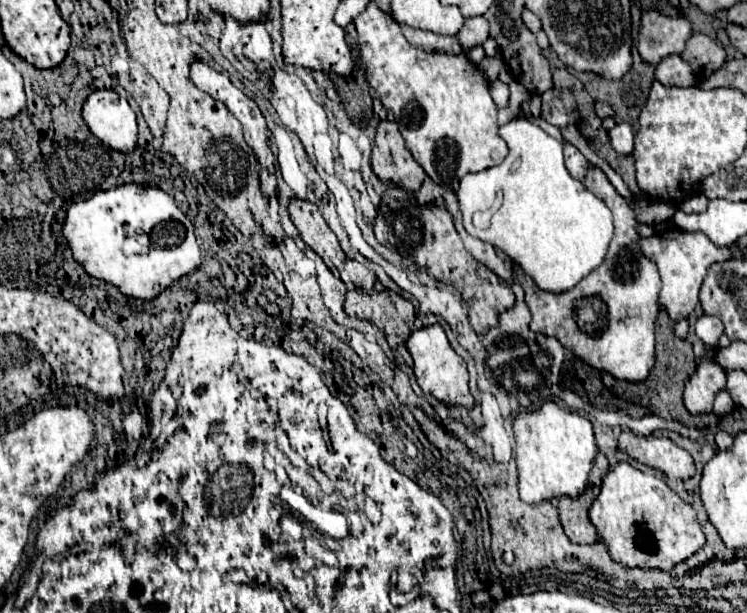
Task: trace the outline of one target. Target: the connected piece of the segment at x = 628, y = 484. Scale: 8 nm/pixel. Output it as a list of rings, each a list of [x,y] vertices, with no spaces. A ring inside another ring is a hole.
[[[617,463],[607,471],[601,493],[589,509],[589,519],[611,559],[623,567],[671,571],[677,563],[689,559],[705,545],[705,535],[697,523],[695,509],[671,491],[663,479],[647,475],[629,463]],[[639,531],[647,533],[643,545],[637,545],[635,541]]]

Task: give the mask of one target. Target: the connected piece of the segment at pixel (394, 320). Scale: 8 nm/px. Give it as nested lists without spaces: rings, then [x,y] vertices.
[[[385,289],[385,291],[373,293],[373,295],[349,291],[345,303],[347,303],[347,311],[349,311],[349,313],[357,315],[359,319],[371,321],[373,325],[377,325],[377,327],[385,333],[387,343],[389,343],[389,347],[391,347],[391,351],[393,351],[393,355],[395,355],[397,361],[403,361],[403,363],[411,365],[411,357],[409,357],[409,353],[407,353],[407,349],[405,349],[405,341],[407,341],[407,337],[409,337],[409,335],[413,333],[413,329],[415,329],[415,325],[413,325],[413,323],[415,323],[415,311],[413,311],[411,301],[407,301],[407,299],[399,297],[397,293]]]

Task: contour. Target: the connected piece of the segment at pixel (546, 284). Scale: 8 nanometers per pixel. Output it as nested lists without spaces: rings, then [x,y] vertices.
[[[527,119],[499,127],[509,155],[497,167],[467,173],[457,199],[469,235],[509,255],[533,281],[551,293],[573,289],[601,265],[613,237],[609,207],[573,179],[563,163],[563,145]]]

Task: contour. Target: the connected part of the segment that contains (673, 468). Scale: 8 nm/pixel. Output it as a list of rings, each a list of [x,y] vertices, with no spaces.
[[[623,431],[619,435],[619,449],[639,463],[663,471],[667,477],[685,481],[695,475],[691,453],[667,437],[641,437],[631,431]]]

